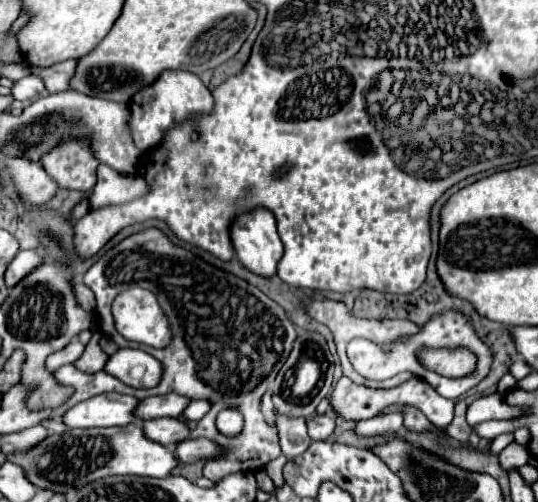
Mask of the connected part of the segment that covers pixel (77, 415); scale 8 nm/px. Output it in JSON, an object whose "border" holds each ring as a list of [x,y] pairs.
{"border":[[[99,394],[69,408],[61,422],[67,428],[125,426],[129,422],[137,422],[137,418],[133,418],[133,406],[137,406],[137,402],[137,398],[125,394]]]}

